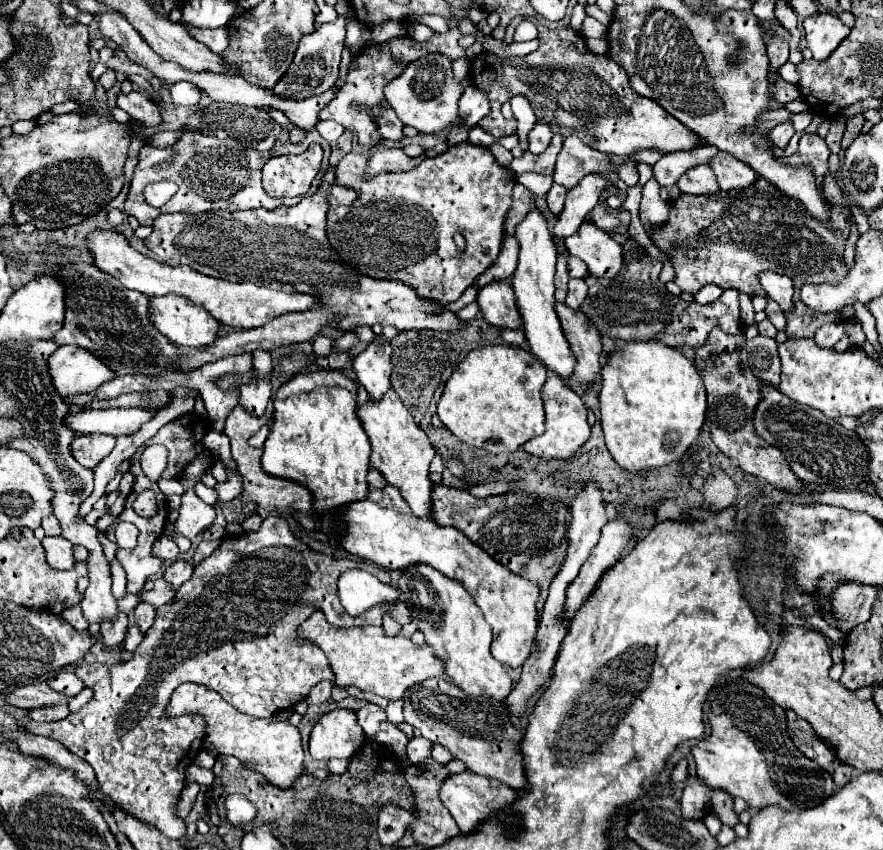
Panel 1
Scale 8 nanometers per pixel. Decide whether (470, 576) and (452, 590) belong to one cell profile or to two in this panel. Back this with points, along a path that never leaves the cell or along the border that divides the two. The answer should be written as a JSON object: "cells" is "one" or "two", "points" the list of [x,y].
{"cells":"two","points":[[402,571],[417,564],[426,564],[438,570],[447,578],[457,580],[471,595],[474,603],[480,608],[484,619],[491,625],[492,629]]}

